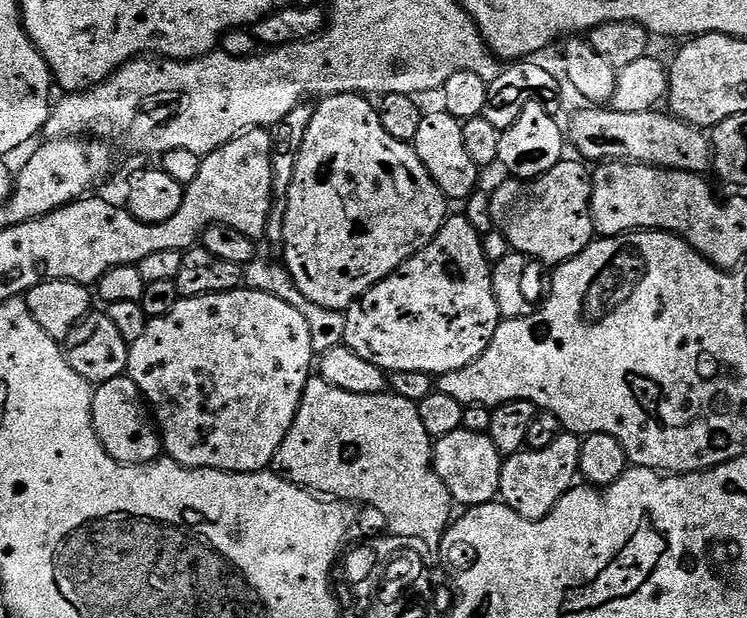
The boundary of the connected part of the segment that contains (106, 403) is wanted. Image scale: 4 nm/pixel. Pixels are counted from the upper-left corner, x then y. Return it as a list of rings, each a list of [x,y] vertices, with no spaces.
[[[127,375],[99,385],[92,394],[92,428],[102,446],[119,464],[148,464],[162,452],[160,433],[140,395],[138,386]]]

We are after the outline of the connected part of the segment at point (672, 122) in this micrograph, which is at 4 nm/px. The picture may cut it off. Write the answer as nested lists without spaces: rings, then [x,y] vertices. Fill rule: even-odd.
[[[584,106],[566,124],[566,140],[571,147],[572,144],[576,147],[578,155],[588,160],[650,164],[673,172],[707,173],[712,158],[709,133],[664,110],[622,114],[606,106]]]

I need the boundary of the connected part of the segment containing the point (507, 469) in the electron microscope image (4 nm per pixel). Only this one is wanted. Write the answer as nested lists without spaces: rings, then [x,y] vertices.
[[[567,430],[559,434],[545,448],[529,447],[501,463],[499,499],[522,518],[541,520],[577,483],[581,437]]]

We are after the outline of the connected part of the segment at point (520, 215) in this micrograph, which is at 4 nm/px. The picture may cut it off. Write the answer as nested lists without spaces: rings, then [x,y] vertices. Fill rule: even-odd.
[[[555,171],[547,172],[541,176],[537,176],[534,180],[529,180],[527,182],[523,180],[517,180],[515,178],[505,179],[505,184],[500,184],[496,188],[496,192],[491,193],[491,216],[492,223],[498,229],[499,234],[501,234],[505,239],[508,240],[508,246],[511,251],[521,252],[526,258],[531,258],[532,256],[536,260],[541,260],[544,264],[552,264],[551,266],[559,266],[566,263],[568,260],[573,260],[586,247],[588,244],[592,243],[594,239],[594,229],[592,226],[592,218],[590,215],[590,184],[587,179],[584,180],[567,180],[564,176],[556,176]]]

